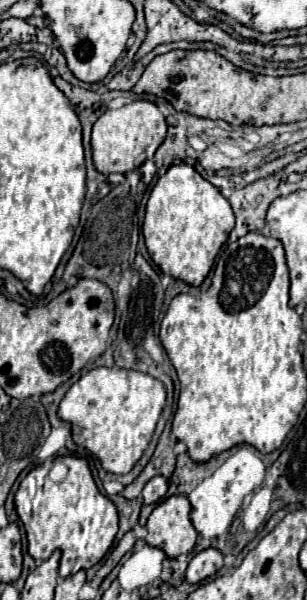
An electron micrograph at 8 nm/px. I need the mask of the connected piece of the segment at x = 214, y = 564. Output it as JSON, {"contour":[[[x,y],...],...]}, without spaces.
{"contour":[[[206,548],[202,552],[198,552],[190,564],[188,564],[188,570],[186,570],[186,582],[190,584],[198,584],[210,576],[214,576],[220,568],[222,568],[222,552],[216,550],[216,548]]]}

